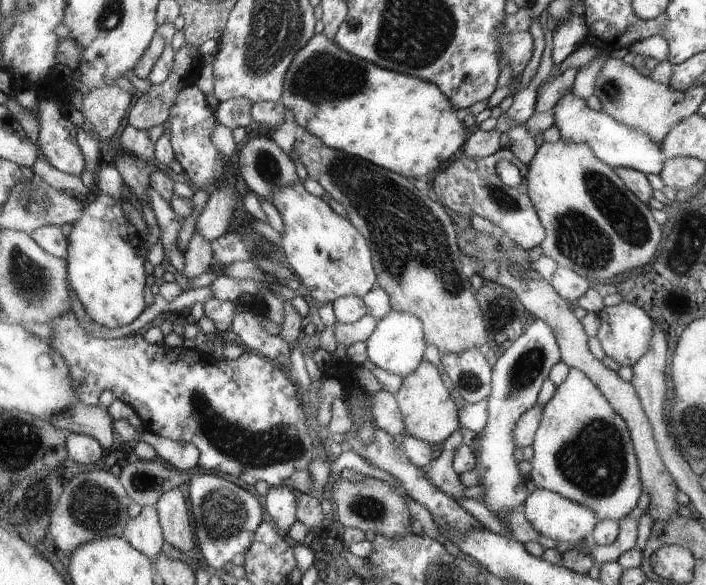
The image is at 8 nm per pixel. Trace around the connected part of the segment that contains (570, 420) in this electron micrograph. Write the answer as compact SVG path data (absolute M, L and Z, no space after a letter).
M570 369L566 381L556 387L552 399L543 406L542 423L531 445L534 457L530 460L530 480L536 489L545 489L579 504L594 509L599 519L619 521L637 506L642 490L638 458L631 440L630 430L623 418L611 408L604 392L592 383L579 369Z

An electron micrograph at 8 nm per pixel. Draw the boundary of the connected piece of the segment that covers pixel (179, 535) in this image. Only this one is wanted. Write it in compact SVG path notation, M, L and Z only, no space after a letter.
M178 487L164 492L156 504L164 541L188 555L192 555L194 548L192 526L188 518L190 506Z

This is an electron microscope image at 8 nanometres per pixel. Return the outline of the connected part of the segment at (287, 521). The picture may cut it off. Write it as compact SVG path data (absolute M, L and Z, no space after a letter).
M287 486L270 487L270 491L264 500L264 509L267 510L269 519L274 520L275 524L289 531L297 521L297 494Z

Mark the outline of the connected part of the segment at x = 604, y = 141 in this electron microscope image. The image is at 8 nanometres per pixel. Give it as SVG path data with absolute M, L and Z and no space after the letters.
M570 93L560 99L552 109L555 115L555 124L560 130L561 140L567 143L586 142L595 152L595 156L614 170L620 167L635 169L647 174L660 175L663 172L666 154L662 146L647 133L639 132L638 129L624 125L608 113L595 111L587 106L587 100L577 98Z

